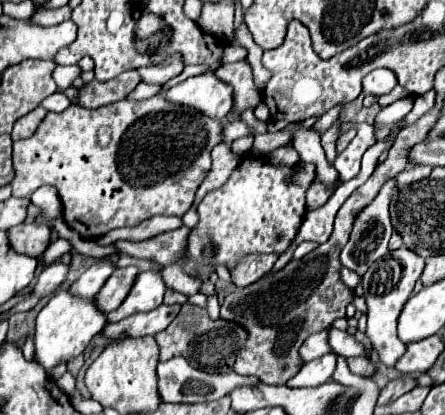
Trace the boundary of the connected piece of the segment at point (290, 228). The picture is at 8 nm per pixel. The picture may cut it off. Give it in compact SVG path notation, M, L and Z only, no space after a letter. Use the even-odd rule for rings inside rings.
M243 155L227 183L203 197L197 207L199 223L191 229L181 261L163 267L163 281L169 289L195 295L209 281L217 265L233 269L243 257L255 253L283 253L293 241L305 215L305 195L315 179L313 163L273 165L267 157ZM237 193L237 195L235 195ZM239 197L239 199L237 199ZM205 249L211 251L205 263ZM185 263L197 263L197 275L185 273Z

